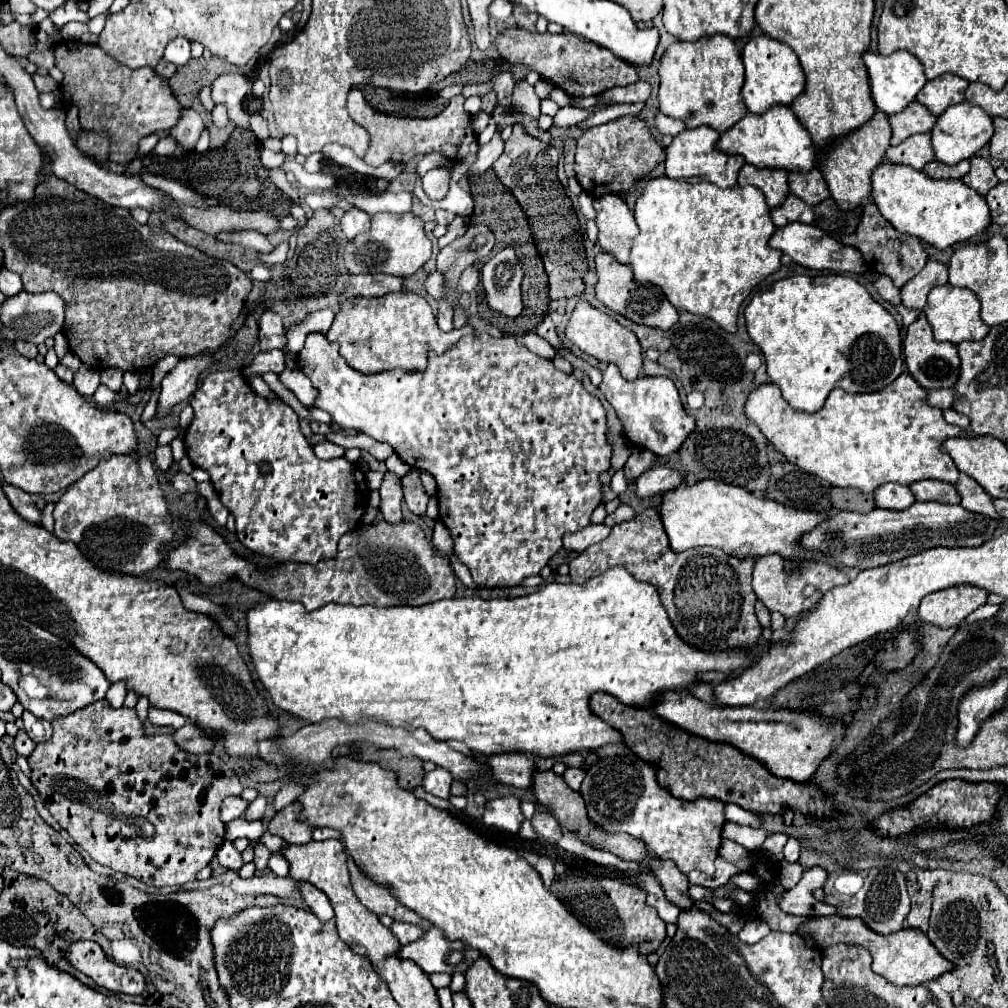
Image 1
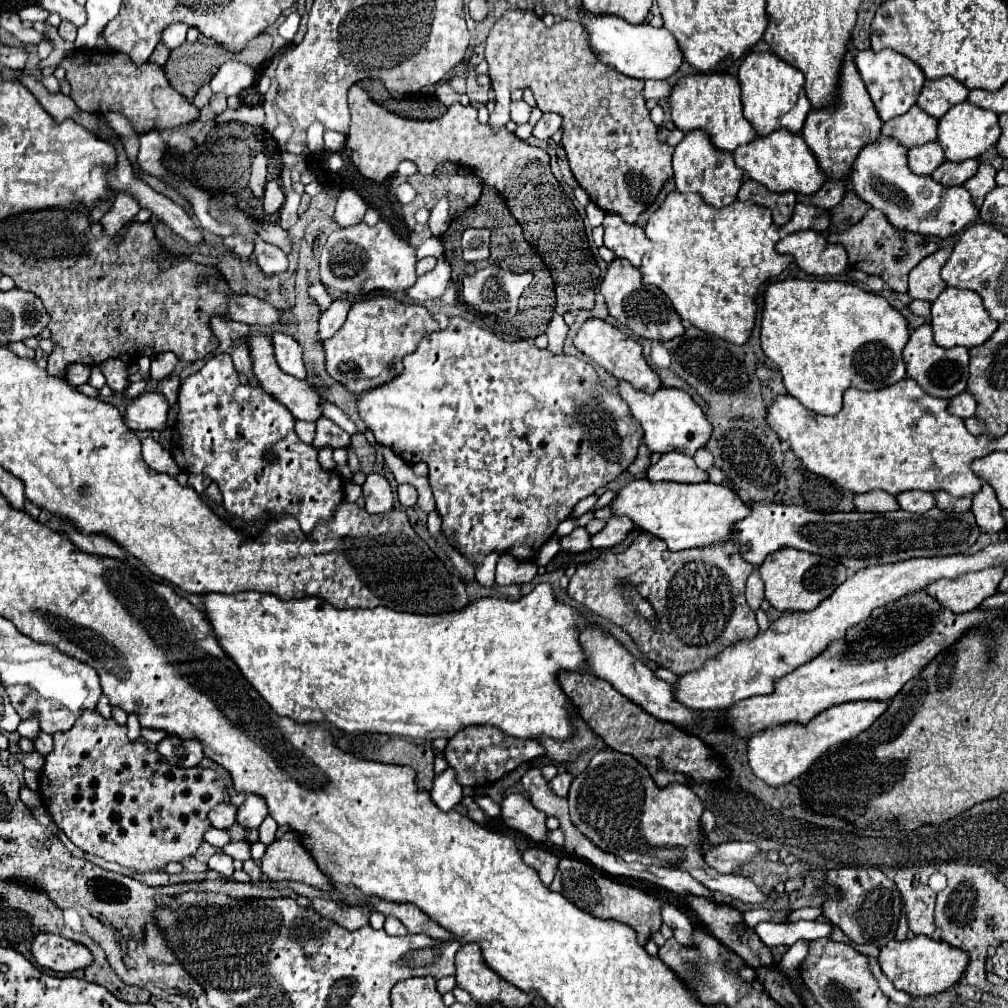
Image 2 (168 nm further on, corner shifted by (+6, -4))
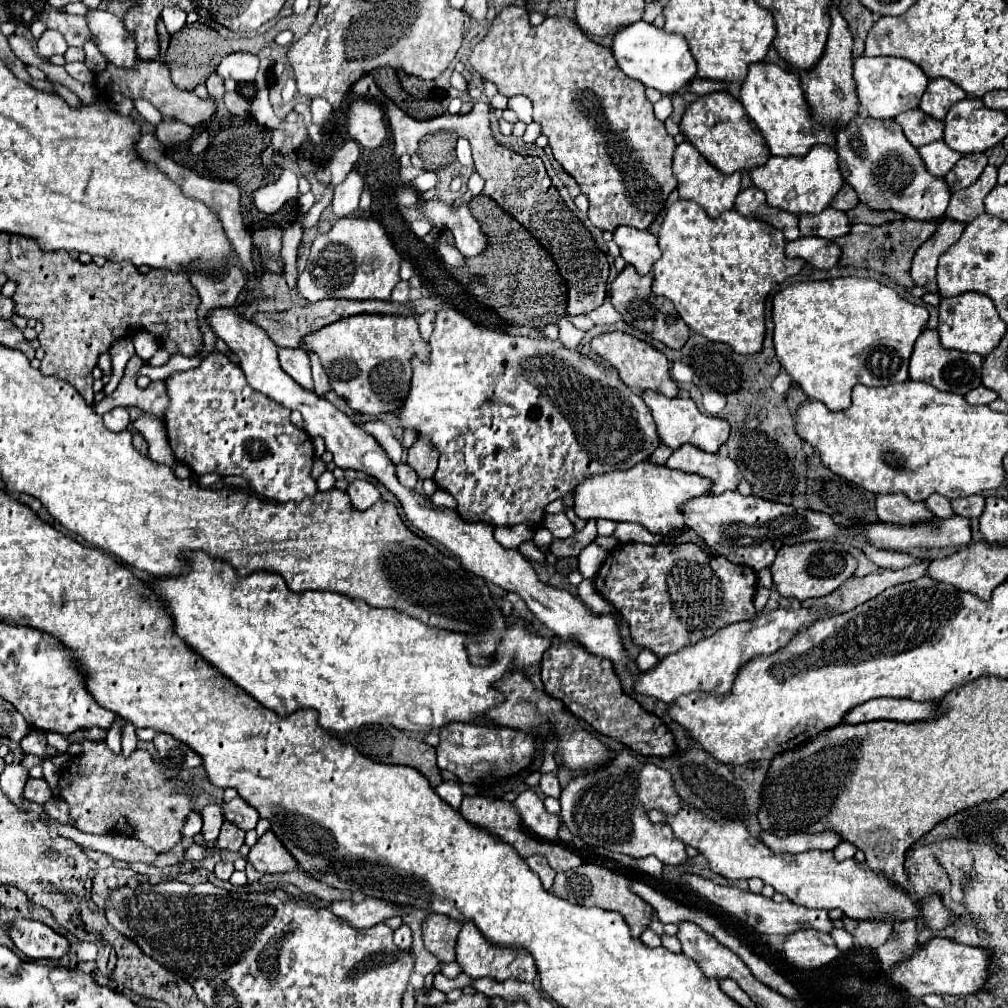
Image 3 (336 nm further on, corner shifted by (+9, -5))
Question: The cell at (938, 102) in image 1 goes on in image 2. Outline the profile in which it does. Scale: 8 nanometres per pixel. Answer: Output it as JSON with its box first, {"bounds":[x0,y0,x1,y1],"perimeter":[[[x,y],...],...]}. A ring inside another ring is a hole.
{"bounds":[918,76,968,118],"perimeter":[[[942,76],[938,80],[926,80],[918,96],[918,106],[934,118],[942,118],[954,104],[964,102],[968,88],[954,80],[952,76]]]}

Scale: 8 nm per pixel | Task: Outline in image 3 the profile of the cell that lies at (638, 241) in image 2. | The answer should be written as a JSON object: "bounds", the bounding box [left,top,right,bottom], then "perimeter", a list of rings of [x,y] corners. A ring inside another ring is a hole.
{"bounds":[613,227,661,275],"perimeter":[[[619,227],[613,233],[613,241],[621,249],[621,257],[637,269],[639,275],[647,275],[653,263],[659,259],[661,251],[657,245],[657,235],[649,231],[639,231],[631,227]]]}

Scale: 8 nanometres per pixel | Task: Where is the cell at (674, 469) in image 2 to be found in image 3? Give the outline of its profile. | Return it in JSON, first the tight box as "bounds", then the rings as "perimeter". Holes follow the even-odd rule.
{"bounds":[667,445,739,493],"perimeter":[[[685,445],[673,451],[667,461],[667,467],[685,473],[697,473],[701,477],[711,479],[713,491],[717,493],[735,491],[739,485],[739,467],[735,465],[735,461],[731,461],[729,457],[699,451],[693,445]]]}

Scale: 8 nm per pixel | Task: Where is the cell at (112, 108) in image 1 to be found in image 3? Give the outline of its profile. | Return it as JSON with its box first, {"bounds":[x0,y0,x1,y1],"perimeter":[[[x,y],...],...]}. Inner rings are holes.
{"bounds":[95,61,217,127],"perimeter":[[[139,61],[135,69],[119,69],[113,63],[109,63],[109,67],[105,71],[101,71],[101,73],[97,73],[95,77],[97,77],[97,87],[101,91],[105,91],[107,95],[111,95],[115,91],[121,91],[125,97],[131,97],[131,99],[147,99],[165,117],[177,119],[177,121],[187,123],[191,127],[209,121],[211,115],[217,111],[217,103],[211,97],[199,99],[195,95],[195,91],[183,91],[183,89],[175,87],[173,81],[171,81],[169,67],[165,63],[161,63],[161,61]]]}

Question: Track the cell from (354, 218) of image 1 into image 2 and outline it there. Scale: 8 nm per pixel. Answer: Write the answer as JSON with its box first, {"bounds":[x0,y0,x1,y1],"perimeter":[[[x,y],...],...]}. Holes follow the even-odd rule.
{"bounds":[334,190,368,228],"perimeter":[[[344,190],[336,202],[334,218],[340,228],[350,228],[362,222],[366,210],[368,210],[368,204],[354,190]]]}

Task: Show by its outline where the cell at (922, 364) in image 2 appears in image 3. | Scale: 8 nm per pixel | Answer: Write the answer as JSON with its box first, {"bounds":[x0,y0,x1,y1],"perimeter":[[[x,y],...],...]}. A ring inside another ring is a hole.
{"bounds":[909,329,983,395],"perimeter":[[[925,329],[913,349],[911,363],[909,363],[909,377],[913,381],[925,381],[939,391],[949,391],[949,393],[959,393],[967,395],[975,387],[981,385],[981,367],[983,367],[983,357],[975,353],[963,353],[963,351],[949,351],[941,347],[939,343],[939,333]]]}

